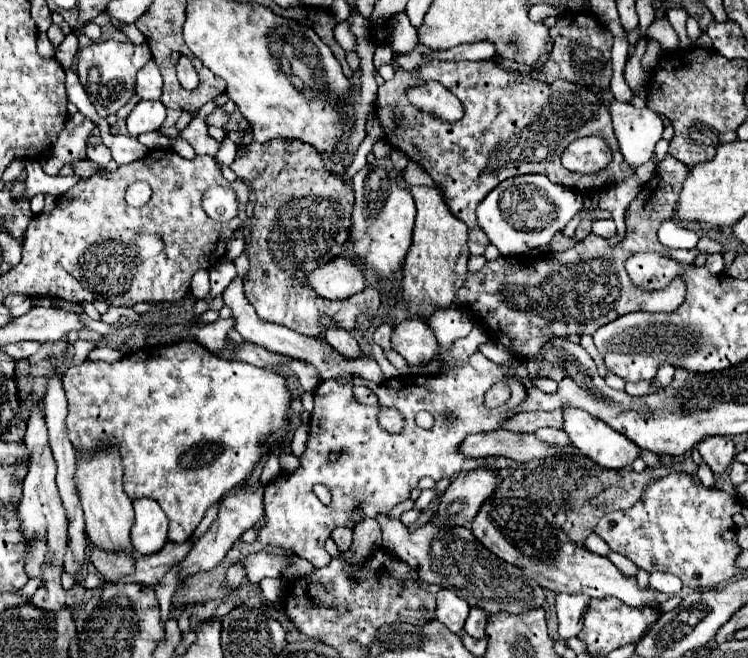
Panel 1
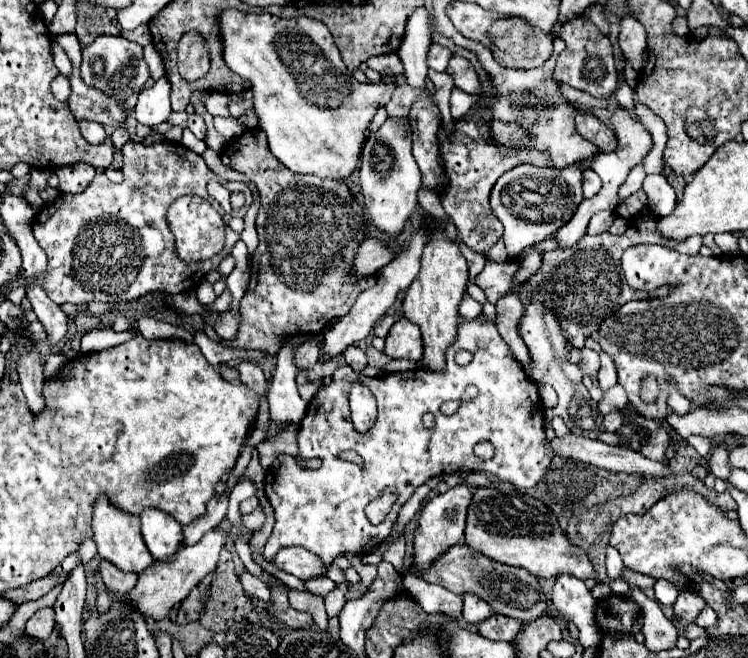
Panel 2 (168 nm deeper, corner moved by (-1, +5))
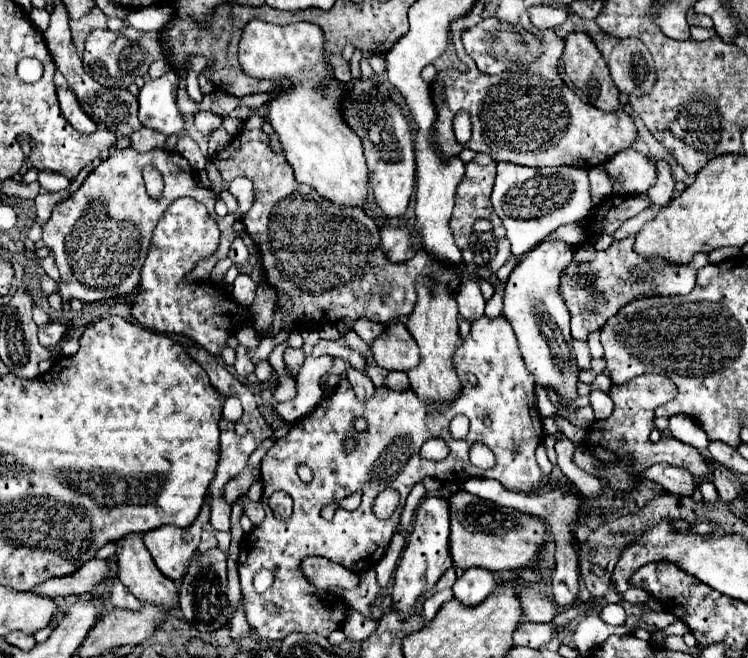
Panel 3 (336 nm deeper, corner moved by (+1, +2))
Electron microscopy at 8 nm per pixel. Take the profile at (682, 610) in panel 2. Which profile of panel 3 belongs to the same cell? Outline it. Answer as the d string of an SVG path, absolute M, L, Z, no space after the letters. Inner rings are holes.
M650 612L650 614L646 614L644 616L644 620L648 622L648 624L654 624L656 628L666 628L668 624L672 624L674 620L676 620L676 616L674 614L670 614L670 612Z

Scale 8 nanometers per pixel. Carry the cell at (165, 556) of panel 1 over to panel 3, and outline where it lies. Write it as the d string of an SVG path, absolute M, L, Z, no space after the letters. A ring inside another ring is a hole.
M268 438L268 440L264 440L256 450L254 450L254 454L250 456L250 460L248 460L248 466L244 468L244 472L240 474L240 476L236 476L236 478L232 478L226 486L224 486L224 498L226 498L226 502L228 504L234 504L242 494L246 494L248 492L248 488L250 488L250 484L258 478L258 466L260 466L260 460L264 458L264 454L270 450L270 446L274 444L274 440L272 438Z

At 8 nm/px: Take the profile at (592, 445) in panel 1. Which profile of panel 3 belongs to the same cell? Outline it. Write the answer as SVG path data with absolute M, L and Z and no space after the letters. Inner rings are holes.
M548 240L530 250L506 282L502 314L514 328L524 364L534 374L536 384L554 390L558 394L560 406L570 412L576 412L578 408L574 404L566 404L578 398L578 364L572 350L570 314L558 292L560 274L570 264L572 256L574 246L562 240Z

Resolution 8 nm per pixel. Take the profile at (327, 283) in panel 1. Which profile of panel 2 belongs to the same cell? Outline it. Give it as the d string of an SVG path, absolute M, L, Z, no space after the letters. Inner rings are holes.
M366 239L354 259L356 277L376 275L382 267L386 267L394 259L394 251L380 239Z

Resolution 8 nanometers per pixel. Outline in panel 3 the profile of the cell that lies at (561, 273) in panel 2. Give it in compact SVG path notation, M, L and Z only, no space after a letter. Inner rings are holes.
M636 236L616 240L616 242L612 242L612 246L608 250L598 250L594 254L592 262L584 262L584 264L576 262L576 266L574 266L576 270L568 268L562 274L560 292L562 292L562 298L564 298L564 302L570 310L570 316L572 316L572 336L574 336L574 340L586 340L590 332L600 330L610 316L614 316L620 308L624 308L626 304L630 304L636 298L692 292L694 282L696 282L696 272L702 266L708 264L706 256L702 252L698 252L698 256L690 264L678 264L678 268L674 268L674 274L656 274L654 278L648 278L642 284L638 284L628 274L630 266L644 262L634 252L634 238Z

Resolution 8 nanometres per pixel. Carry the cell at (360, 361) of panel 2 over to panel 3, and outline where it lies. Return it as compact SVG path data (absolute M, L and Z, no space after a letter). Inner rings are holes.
M348 368L346 376L348 376L348 380L350 380L350 384L352 384L352 388L360 400L366 400L374 394L376 388L374 388L374 384L366 372L358 372L356 368Z

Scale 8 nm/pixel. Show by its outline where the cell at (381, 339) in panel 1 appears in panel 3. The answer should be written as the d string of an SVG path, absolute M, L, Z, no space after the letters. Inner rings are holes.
M362 318L362 320L356 320L356 322L354 322L354 330L356 330L356 334L358 334L362 340L372 342L372 340L376 340L376 338L386 330L386 326Z

